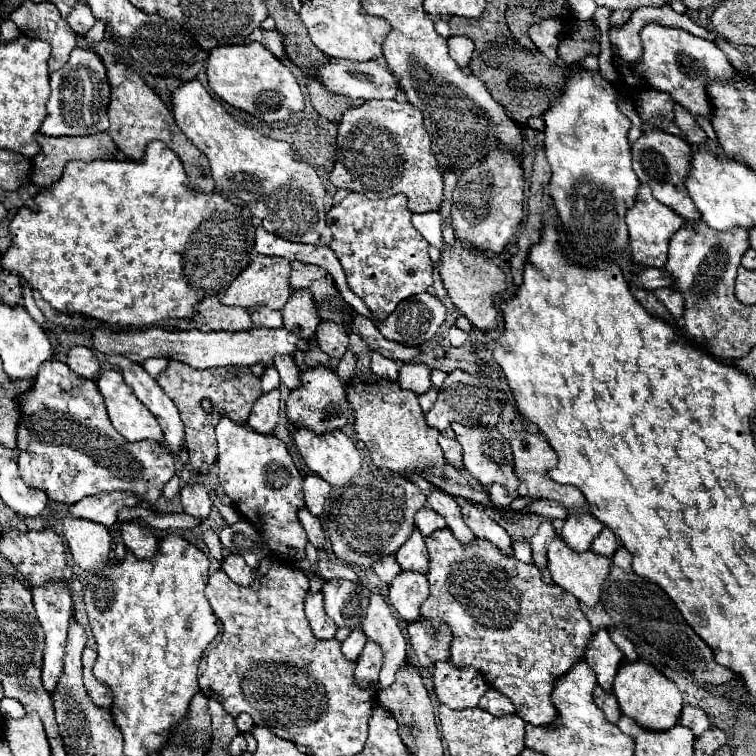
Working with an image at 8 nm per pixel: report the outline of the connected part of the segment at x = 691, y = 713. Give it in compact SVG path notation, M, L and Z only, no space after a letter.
M684 705L682 715L680 715L680 725L692 729L692 733L696 737L700 737L704 731L710 729L710 719L702 709L698 709L694 705Z

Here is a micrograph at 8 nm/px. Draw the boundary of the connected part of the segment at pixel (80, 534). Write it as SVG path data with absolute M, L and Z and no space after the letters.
M64 513L62 531L76 565L80 565L82 569L116 565L110 559L112 543L110 543L110 533L104 525L88 519L74 519L68 513Z

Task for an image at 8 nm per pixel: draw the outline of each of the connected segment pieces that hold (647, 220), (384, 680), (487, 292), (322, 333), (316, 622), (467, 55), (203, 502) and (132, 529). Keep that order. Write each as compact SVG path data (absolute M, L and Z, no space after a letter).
M642 185L638 191L636 205L626 211L626 223L628 223L628 231L630 231L630 257L632 257L632 261L636 265L662 269L666 263L666 255L668 255L668 243L670 243L672 235L684 225L684 219L678 213L674 213L670 207L656 201L654 195L650 193L650 189L646 185Z
M370 593L366 617L360 623L360 629L382 649L384 665L380 669L380 687L392 685L400 667L406 665L406 639L382 595Z
M444 247L442 257L438 261L442 283L452 299L452 303L466 315L466 319L482 329L492 331L498 327L498 311L494 307L494 299L506 293L506 277L492 259L484 257L480 251L468 247Z
M320 323L318 331L316 331L316 340L322 351L328 353L330 357L340 359L348 349L346 331L334 323Z
M308 593L306 595L306 617L310 621L310 629L316 635L316 639L332 639L336 633L336 623L326 615L322 605L322 593Z
M450 37L448 47L450 47L450 55L458 63L458 67L468 67L470 65L474 45L468 37Z
M186 485L180 493L180 501L182 501L184 513L198 519L206 519L212 507L208 491L202 485Z
M124 521L120 525L120 531L122 531L124 545L138 559L150 559L150 557L156 555L156 551L158 551L158 539L154 537L154 533L148 527L142 527L142 525L132 523L132 521Z

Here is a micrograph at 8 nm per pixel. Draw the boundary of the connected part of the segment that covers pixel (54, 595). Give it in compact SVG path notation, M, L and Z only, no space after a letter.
M50 581L44 587L36 587L32 589L34 595L34 609L36 609L36 617L40 621L40 625L44 627L46 633L46 649L44 649L44 665L42 665L42 683L44 689L48 693L54 691L54 687L58 685L62 673L64 673L64 649L66 649L66 637L68 637L68 629L70 623L74 621L74 599L66 587L64 581Z

